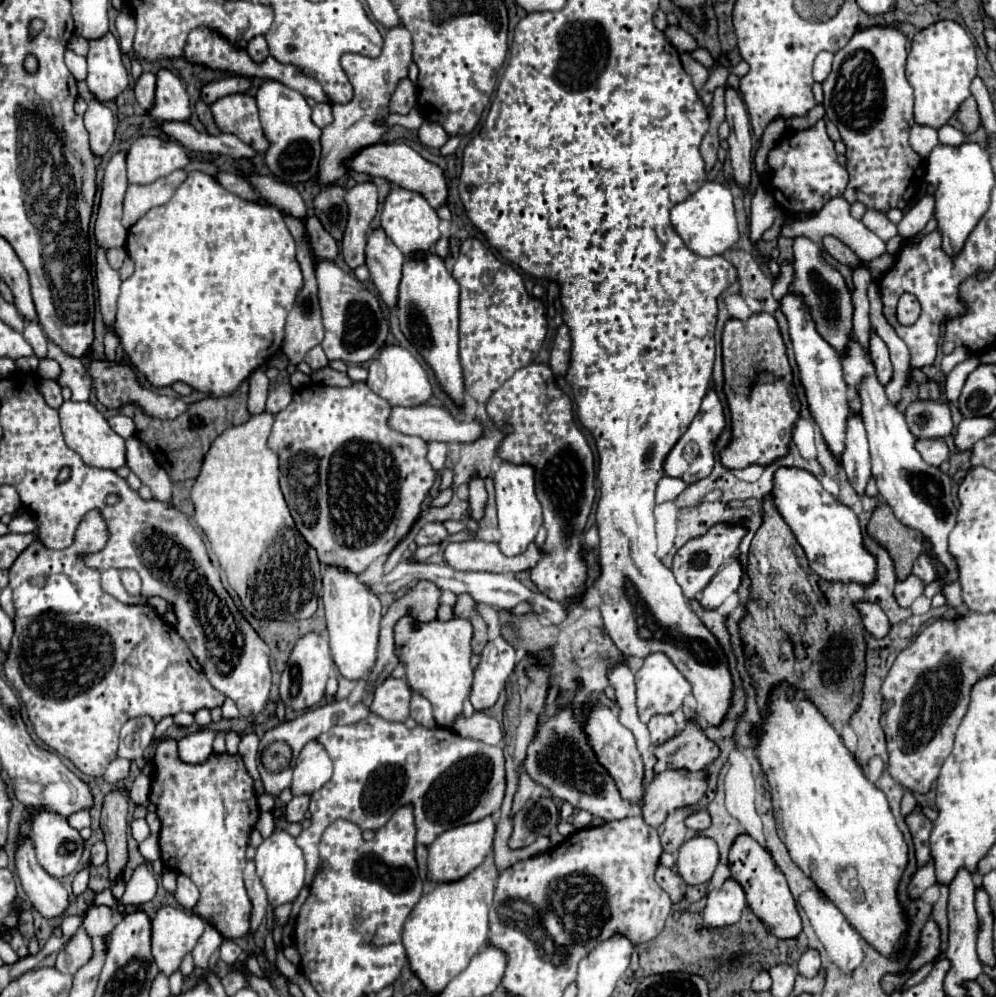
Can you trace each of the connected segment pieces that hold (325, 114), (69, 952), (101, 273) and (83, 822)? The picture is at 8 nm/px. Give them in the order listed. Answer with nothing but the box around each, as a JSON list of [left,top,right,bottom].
[[311,104,333,128],[55,928,91,974],[97,248,119,326],[69,810,89,830]]

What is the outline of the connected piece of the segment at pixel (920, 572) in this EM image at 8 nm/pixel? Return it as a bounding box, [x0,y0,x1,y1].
[913,550,935,584]

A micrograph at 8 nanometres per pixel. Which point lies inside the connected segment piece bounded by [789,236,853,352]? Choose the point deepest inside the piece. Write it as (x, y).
(824, 290)

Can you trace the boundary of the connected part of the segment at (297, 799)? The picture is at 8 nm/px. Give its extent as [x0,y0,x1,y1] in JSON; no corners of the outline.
[285,794,309,822]

